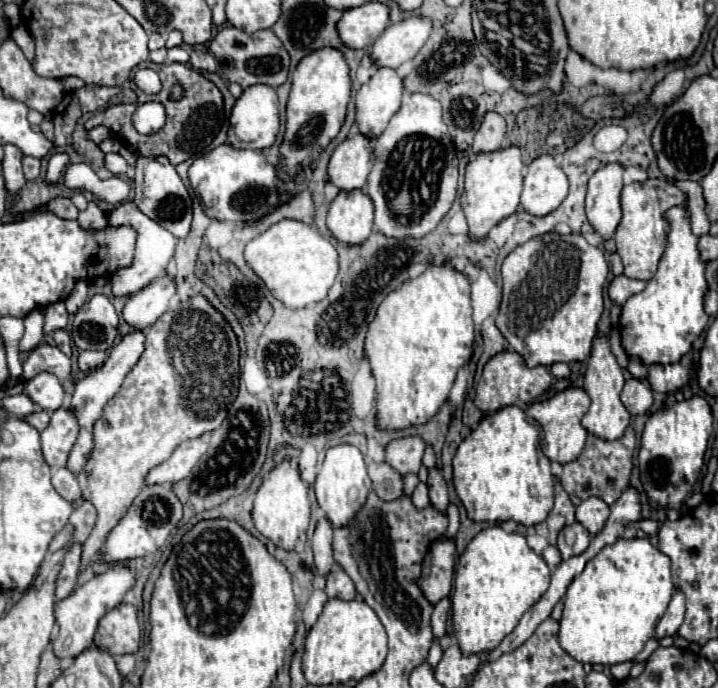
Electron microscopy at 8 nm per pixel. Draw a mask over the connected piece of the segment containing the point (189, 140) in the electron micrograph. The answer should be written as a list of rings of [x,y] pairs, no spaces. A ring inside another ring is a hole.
[[[144,61],[132,71],[132,75],[142,67],[150,67],[160,75],[162,91],[158,95],[146,95],[142,89],[136,87],[136,83],[128,81],[128,87],[132,87],[140,95],[138,103],[134,103],[134,105],[140,105],[144,101],[162,103],[164,109],[166,109],[166,127],[158,129],[152,135],[140,135],[132,125],[134,105],[116,105],[116,107],[112,107],[112,111],[108,109],[108,129],[114,133],[114,137],[118,137],[122,143],[130,145],[142,157],[164,155],[164,157],[168,157],[168,161],[172,165],[178,165],[178,163],[182,163],[190,157],[202,155],[208,149],[208,145],[212,143],[212,139],[216,137],[216,133],[220,131],[220,127],[224,125],[224,121],[226,121],[224,101],[222,101],[222,95],[220,95],[218,87],[214,83],[210,83],[208,79],[204,79],[198,71],[194,71],[192,67],[182,65],[182,63],[160,63],[160,65],[156,65],[152,61]],[[174,83],[180,83],[182,91],[184,91],[184,97],[180,101],[170,101],[170,87]]]

